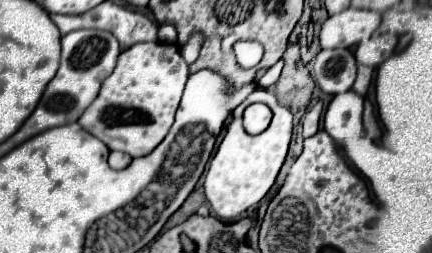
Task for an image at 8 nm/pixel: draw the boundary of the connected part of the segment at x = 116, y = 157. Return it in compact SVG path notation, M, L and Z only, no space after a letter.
M111 152L109 154L109 166L113 168L113 170L123 170L123 168L127 168L129 164L131 164L131 156L129 154L123 154L123 152Z

